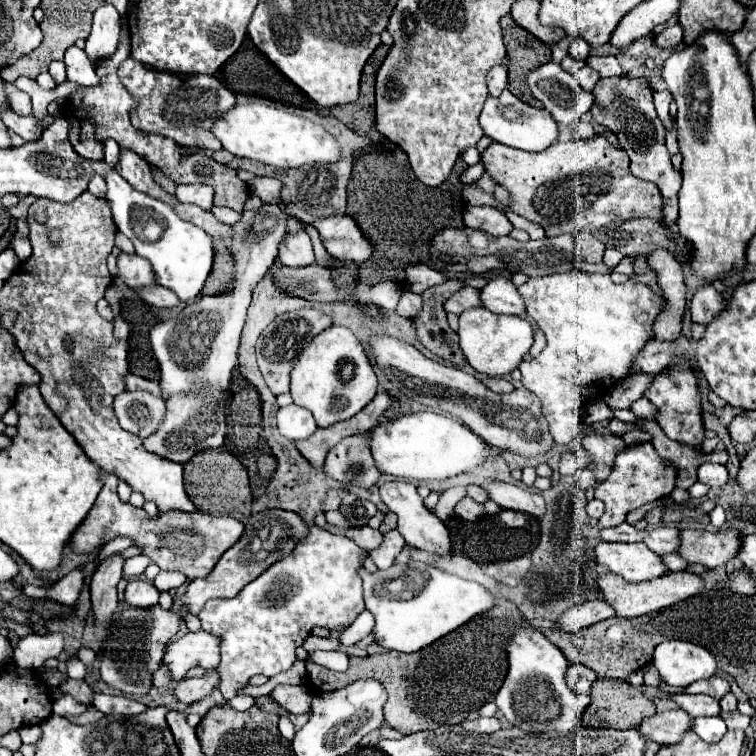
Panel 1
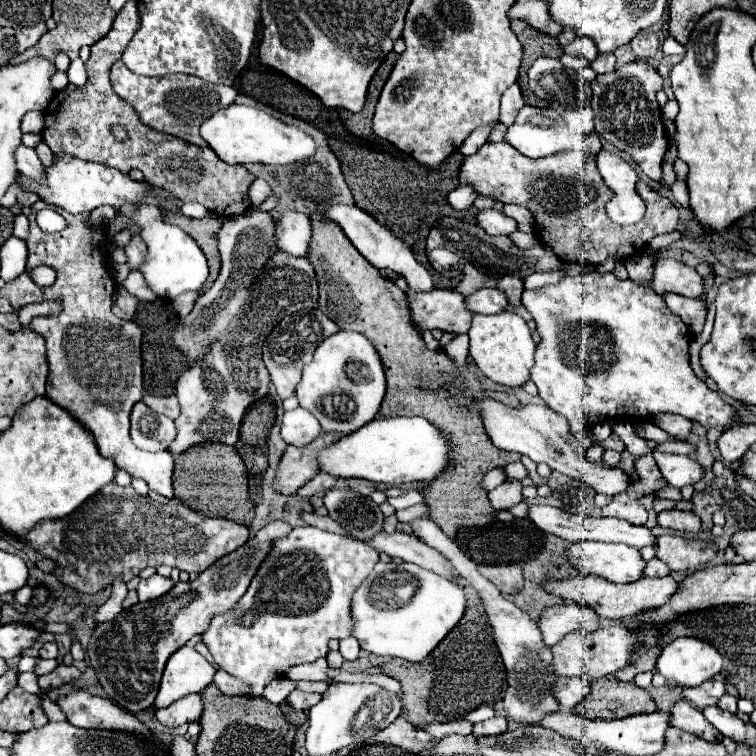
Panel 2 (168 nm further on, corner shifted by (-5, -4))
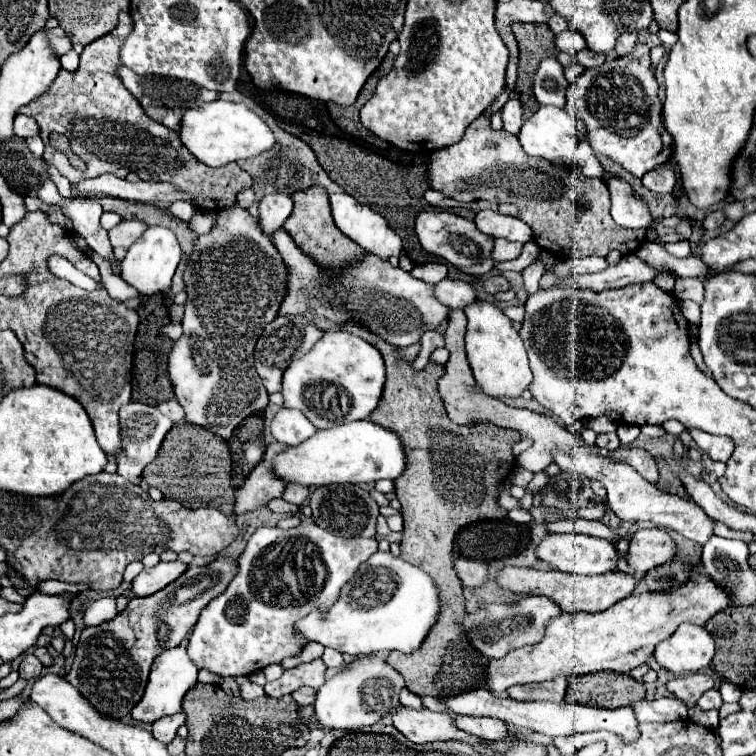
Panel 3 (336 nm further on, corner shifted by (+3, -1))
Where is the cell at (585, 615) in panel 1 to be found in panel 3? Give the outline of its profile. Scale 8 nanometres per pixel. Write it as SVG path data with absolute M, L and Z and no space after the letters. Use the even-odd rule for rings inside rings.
M527 595L515 603L491 603L485 605L479 611L465 613L461 619L461 629L469 643L487 659L501 659L507 655L507 651L523 647L523 645L533 645L535 641L543 639L543 629L545 623L551 617L557 617L561 609L547 597L539 595Z

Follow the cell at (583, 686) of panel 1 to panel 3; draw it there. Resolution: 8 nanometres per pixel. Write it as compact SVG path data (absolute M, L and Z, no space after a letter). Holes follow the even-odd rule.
M555 677L551 681L543 681L537 685L513 685L507 689L511 699L517 701L553 701L561 703L567 691L567 677Z

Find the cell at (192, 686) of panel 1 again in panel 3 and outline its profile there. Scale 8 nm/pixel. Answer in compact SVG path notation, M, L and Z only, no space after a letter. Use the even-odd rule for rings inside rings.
M177 713L177 715L171 715L171 717L161 717L159 721L153 723L153 737L157 741L161 741L163 745L171 743L175 739L175 733L177 729L185 723L185 713Z

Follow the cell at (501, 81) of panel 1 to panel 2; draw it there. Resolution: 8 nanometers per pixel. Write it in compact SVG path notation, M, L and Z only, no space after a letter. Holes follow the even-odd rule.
M511 84L503 96L501 96L501 122L503 124L509 124L511 120L515 120L519 108L523 108L525 100L521 96L521 90L519 90L519 84Z

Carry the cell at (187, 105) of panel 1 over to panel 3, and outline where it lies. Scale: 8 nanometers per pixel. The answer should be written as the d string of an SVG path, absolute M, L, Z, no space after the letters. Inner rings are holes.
M121 67L119 75L123 79L123 85L135 95L135 99L141 103L141 107L145 109L145 113L151 119L155 119L157 123L161 123L161 125L165 125L169 129L177 129L179 127L179 121L181 121L183 113L189 107L199 107L201 103L215 101L217 95L219 95L219 93L209 91L209 89L203 89L203 87L191 83L191 81L169 79L169 77L159 77L159 75L137 75L137 73L133 73L127 67Z

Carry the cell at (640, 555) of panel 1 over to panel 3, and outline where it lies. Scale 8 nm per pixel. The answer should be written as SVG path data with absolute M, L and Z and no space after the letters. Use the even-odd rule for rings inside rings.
M549 533L539 543L537 557L547 565L551 565L555 571L577 573L577 575L601 575L607 571L615 571L617 567L617 553L613 543L609 543L607 539L583 535L583 533L563 533L563 535Z

